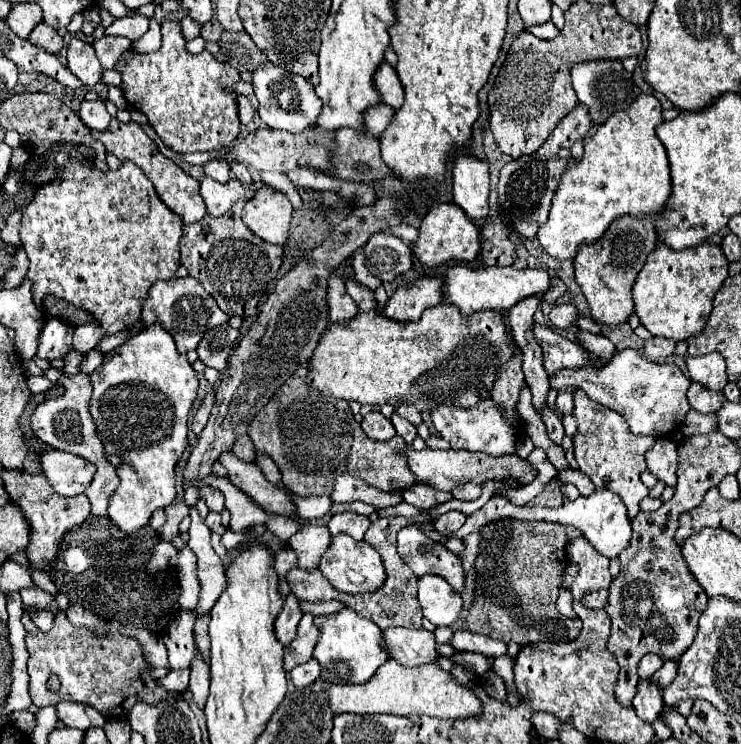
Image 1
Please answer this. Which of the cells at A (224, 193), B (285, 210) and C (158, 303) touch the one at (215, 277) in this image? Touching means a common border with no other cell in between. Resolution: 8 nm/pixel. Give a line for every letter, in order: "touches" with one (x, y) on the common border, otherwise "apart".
A: touches (229, 209)
B: touches (255, 233)
C: touches (210, 295)

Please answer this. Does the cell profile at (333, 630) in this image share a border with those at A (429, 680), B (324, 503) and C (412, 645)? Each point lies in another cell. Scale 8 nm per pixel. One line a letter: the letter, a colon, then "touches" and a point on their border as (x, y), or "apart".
A: touches (358, 683)
B: apart
C: touches (382, 646)

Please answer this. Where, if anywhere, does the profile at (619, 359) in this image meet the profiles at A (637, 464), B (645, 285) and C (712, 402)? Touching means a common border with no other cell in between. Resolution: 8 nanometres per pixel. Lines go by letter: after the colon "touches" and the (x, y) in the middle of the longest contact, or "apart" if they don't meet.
A: touches (614, 411)
B: apart
C: touches (686, 395)

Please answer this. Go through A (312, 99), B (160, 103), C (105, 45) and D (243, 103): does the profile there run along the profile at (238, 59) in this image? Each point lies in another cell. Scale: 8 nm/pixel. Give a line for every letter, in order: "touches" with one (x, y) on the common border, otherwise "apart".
A: touches (259, 64)
B: touches (232, 67)
C: apart
D: apart

